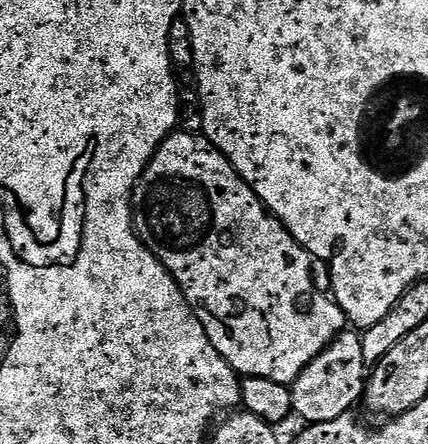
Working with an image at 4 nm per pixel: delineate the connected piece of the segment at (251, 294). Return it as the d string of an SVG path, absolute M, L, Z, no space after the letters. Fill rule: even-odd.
M173 131L171 136L164 139L162 146L138 178L136 188L132 192L132 226L136 230L136 237L159 258L167 272L180 283L186 302L196 315L196 320L202 322L214 350L222 354L222 358L236 373L256 382L290 386L300 377L302 370L306 370L306 366L310 366L310 362L314 362L314 358L318 358L318 354L322 354L322 350L326 350L326 346L330 346L332 341L345 331L344 312L327 291L319 292L316 289L316 284L312 281L313 257L308 255L308 251L265 208L263 202L254 194L252 187L233 170L227 158L217 148L213 148L210 141L203 135L195 136L192 132L180 131Z

